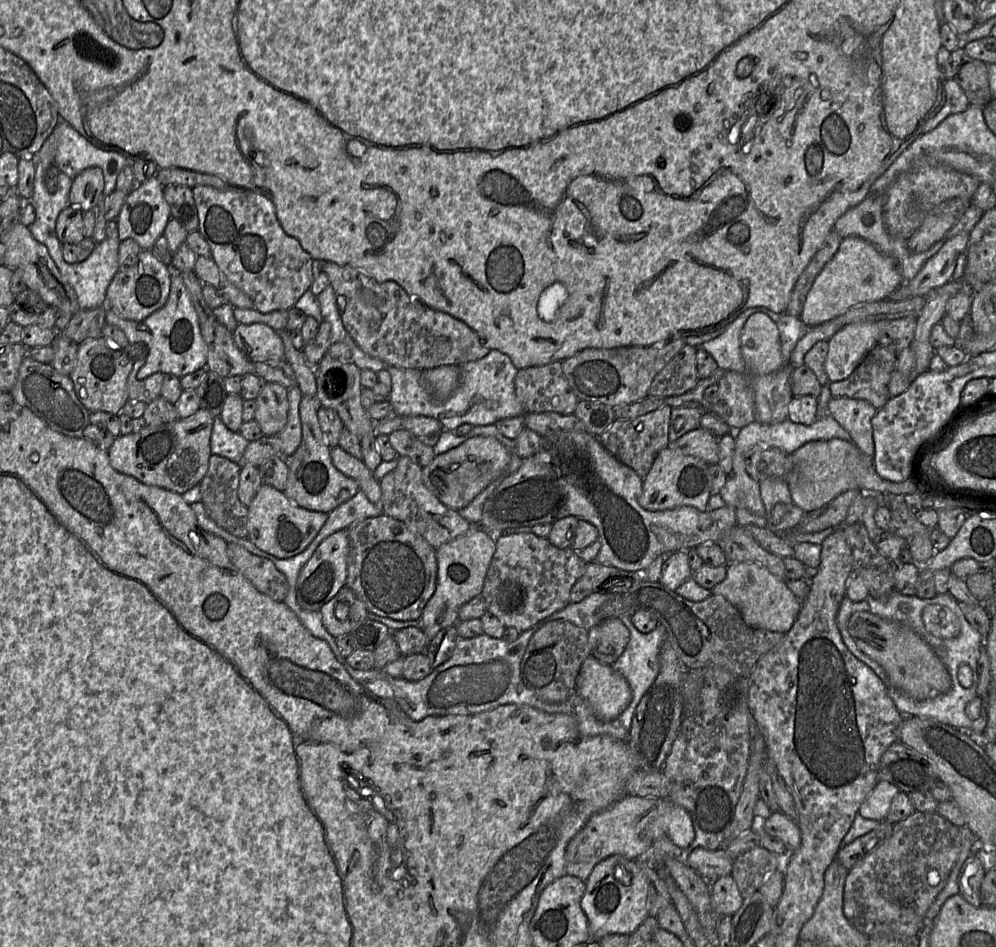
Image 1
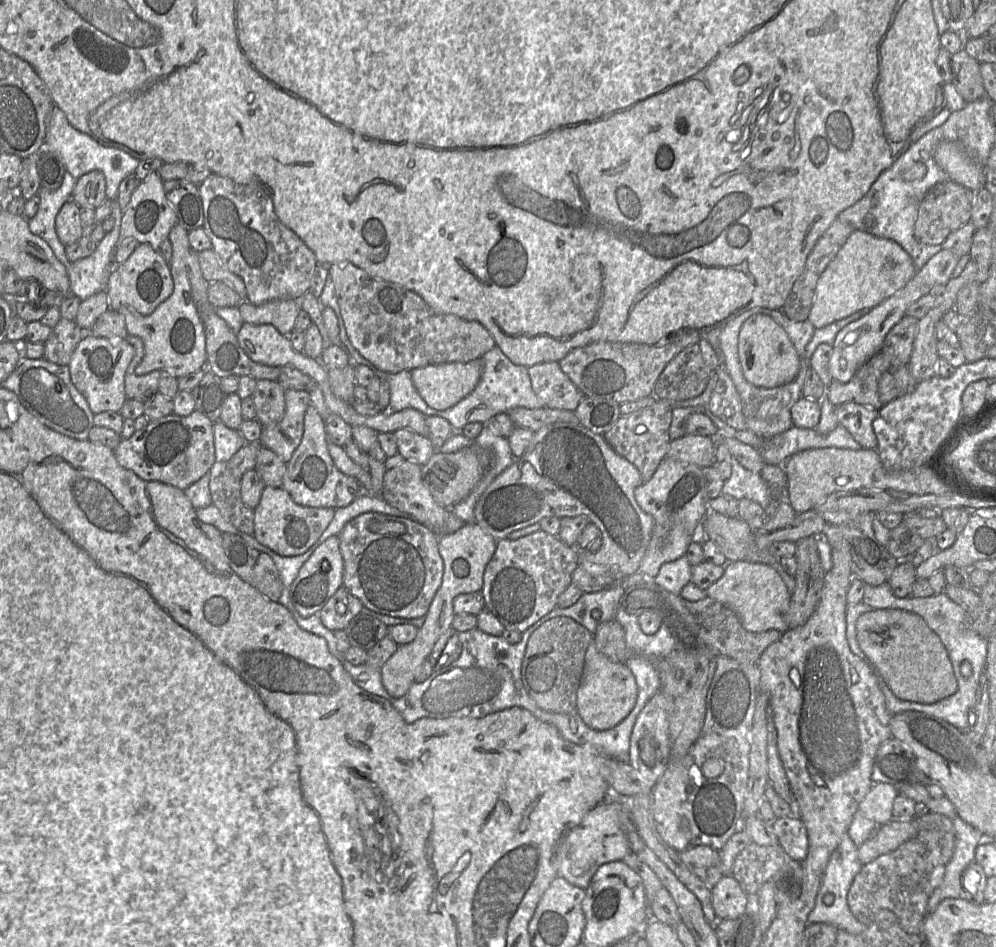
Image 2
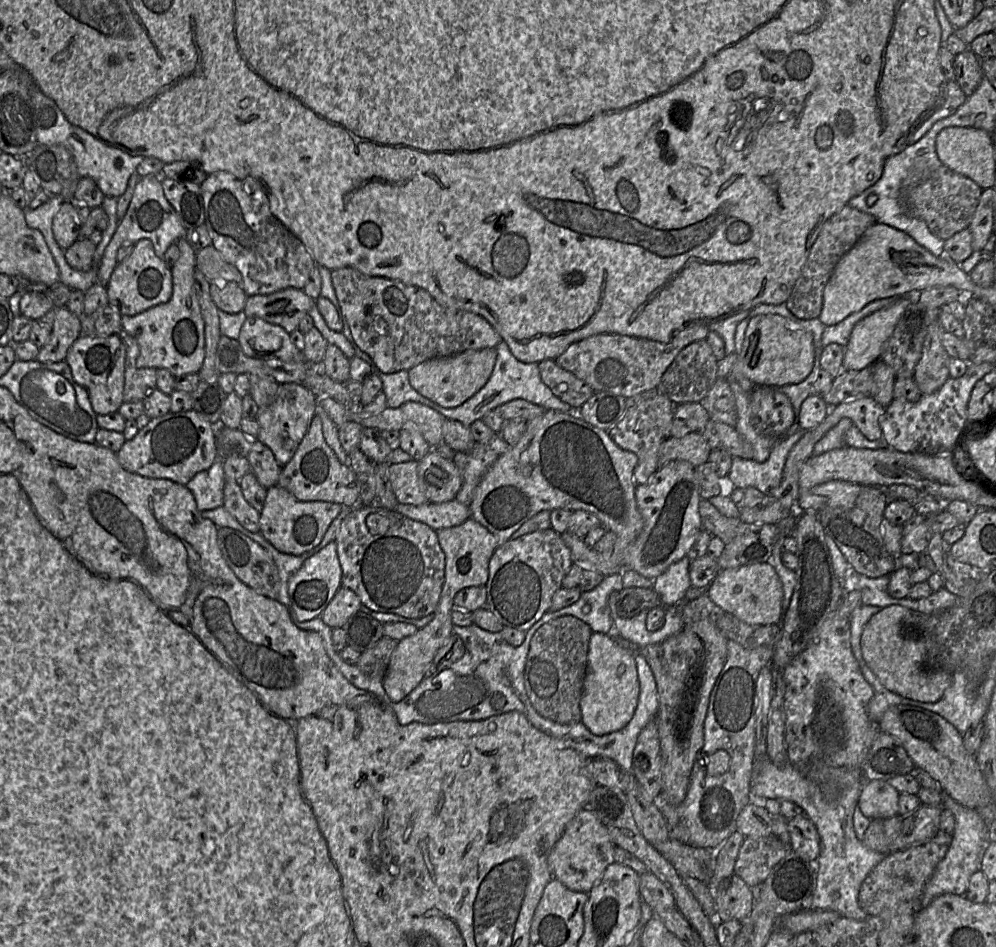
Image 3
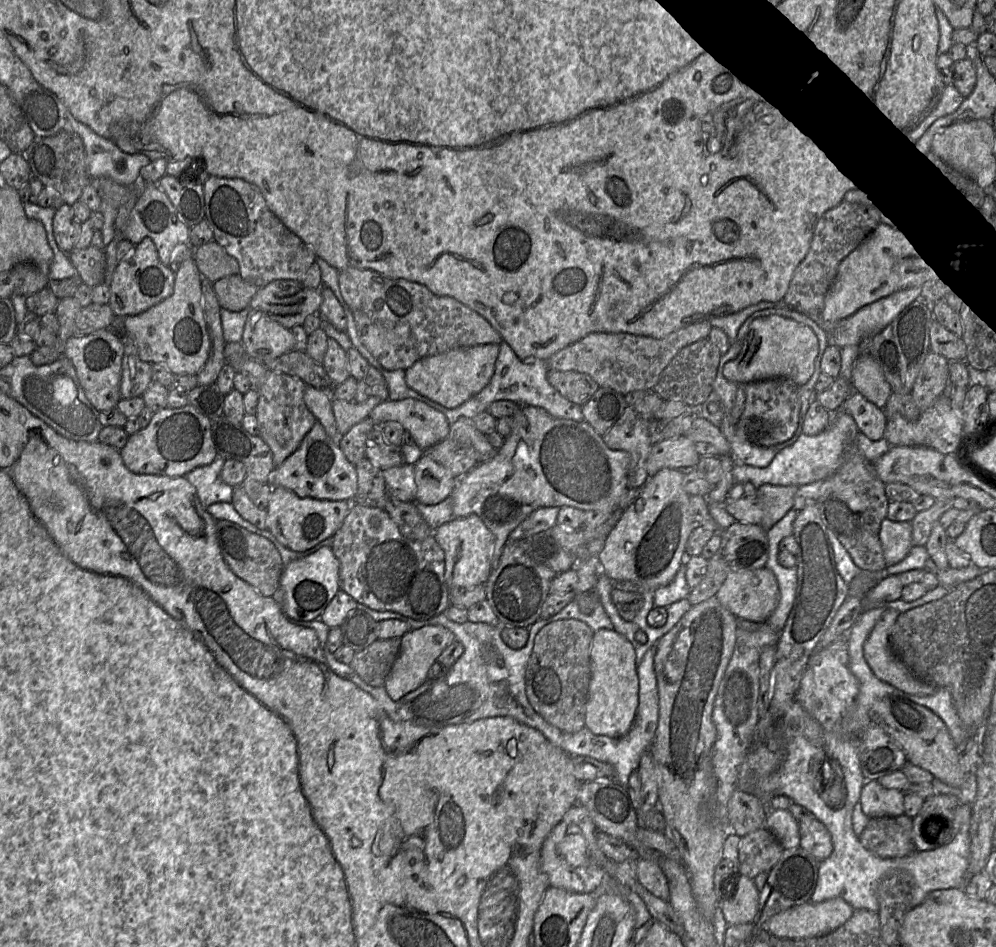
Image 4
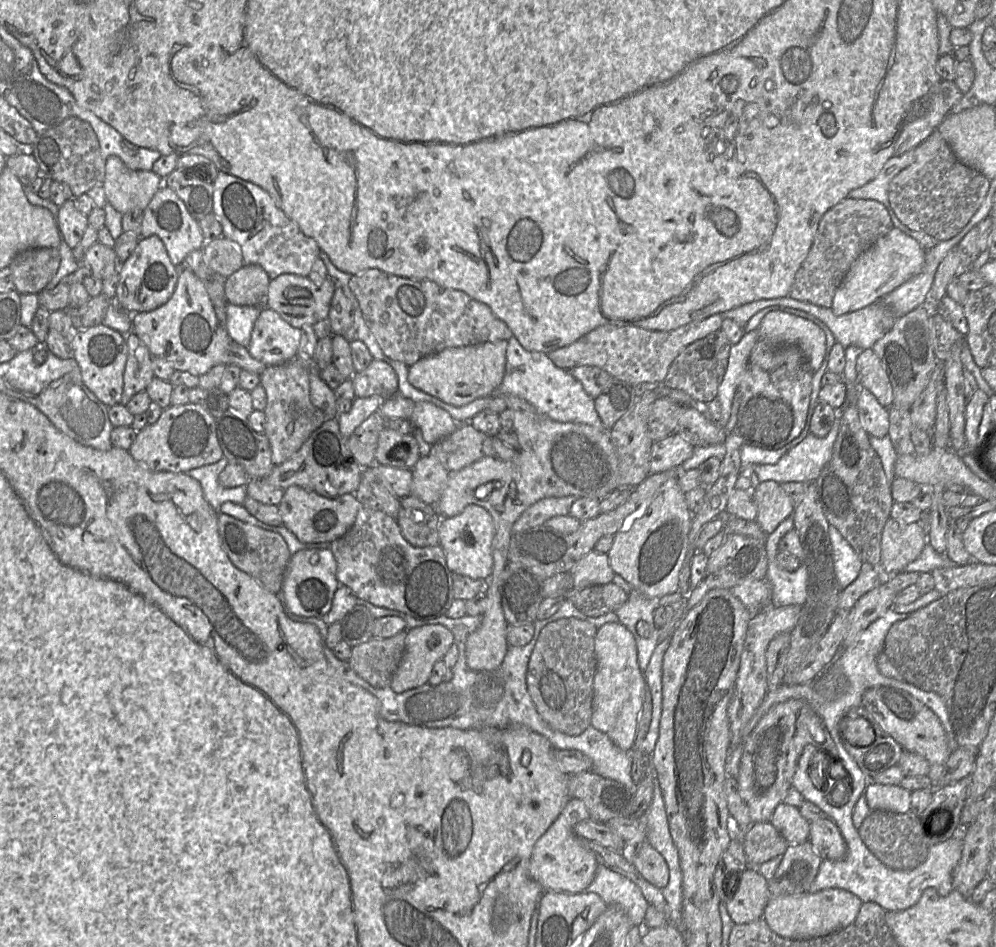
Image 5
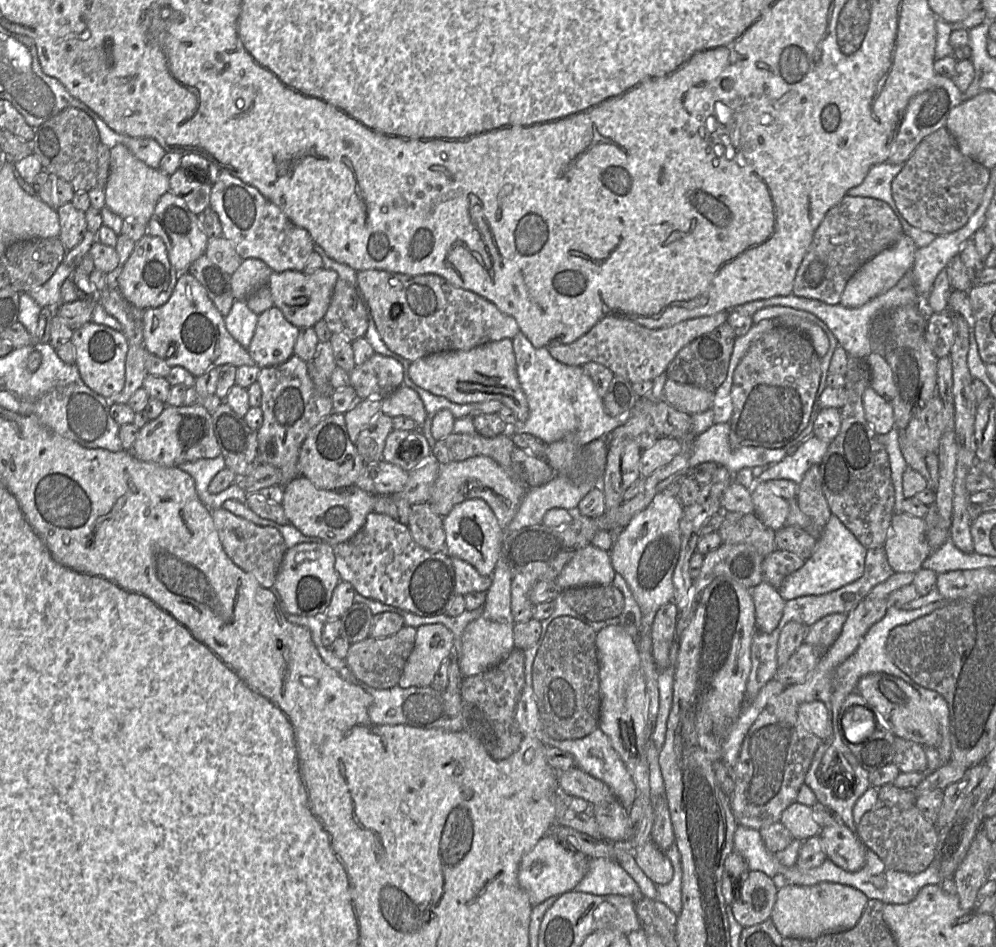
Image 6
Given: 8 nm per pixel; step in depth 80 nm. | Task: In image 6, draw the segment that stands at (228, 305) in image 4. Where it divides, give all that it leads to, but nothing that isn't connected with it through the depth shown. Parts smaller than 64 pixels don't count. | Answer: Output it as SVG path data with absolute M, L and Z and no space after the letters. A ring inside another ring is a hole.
M248 258L231 275L231 288L235 300L245 300L250 294L268 285L273 270L262 260Z

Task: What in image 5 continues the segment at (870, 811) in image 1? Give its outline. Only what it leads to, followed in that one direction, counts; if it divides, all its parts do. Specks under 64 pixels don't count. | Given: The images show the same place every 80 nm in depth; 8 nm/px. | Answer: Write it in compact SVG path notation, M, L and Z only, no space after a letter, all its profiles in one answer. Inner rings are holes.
M870 781L864 795L871 811L906 813L911 808L911 791L901 785L880 785Z

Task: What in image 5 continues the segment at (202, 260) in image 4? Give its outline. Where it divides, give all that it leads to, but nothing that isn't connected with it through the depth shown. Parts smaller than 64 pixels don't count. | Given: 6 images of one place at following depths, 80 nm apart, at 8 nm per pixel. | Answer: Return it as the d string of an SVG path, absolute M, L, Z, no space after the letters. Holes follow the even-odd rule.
M225 237L206 242L202 252L206 264L224 277L233 274L244 265L239 245Z

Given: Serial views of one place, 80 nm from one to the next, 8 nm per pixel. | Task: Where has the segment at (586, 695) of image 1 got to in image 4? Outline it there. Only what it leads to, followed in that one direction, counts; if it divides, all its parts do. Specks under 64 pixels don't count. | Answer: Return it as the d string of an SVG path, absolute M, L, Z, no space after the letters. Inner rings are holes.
M614 629L594 632L590 651L591 677L585 710L585 726L596 735L621 737L630 730L639 705L639 679L632 643Z

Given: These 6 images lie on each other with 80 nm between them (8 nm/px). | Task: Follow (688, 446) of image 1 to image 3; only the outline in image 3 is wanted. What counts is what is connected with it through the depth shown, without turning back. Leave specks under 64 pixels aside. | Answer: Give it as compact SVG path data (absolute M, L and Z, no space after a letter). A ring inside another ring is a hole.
M692 432L683 437L669 437L660 446L658 465L672 460L683 460L694 467L708 462L711 448L701 433Z

